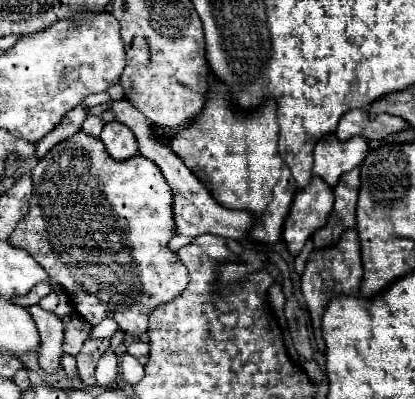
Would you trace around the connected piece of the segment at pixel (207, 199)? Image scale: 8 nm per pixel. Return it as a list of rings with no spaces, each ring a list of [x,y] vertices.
[[[118,100],[118,102],[110,102],[110,110],[116,114],[116,120],[126,124],[138,140],[140,146],[140,154],[148,160],[152,160],[164,174],[166,182],[170,184],[170,188],[174,190],[174,220],[176,220],[176,234],[186,234],[186,236],[200,236],[200,234],[216,234],[222,238],[234,238],[234,240],[244,240],[252,228],[252,212],[246,210],[228,210],[224,208],[210,192],[208,188],[182,164],[182,160],[174,154],[174,150],[156,140],[156,136],[152,134],[150,122],[146,120],[146,116],[136,110],[128,100]]]

